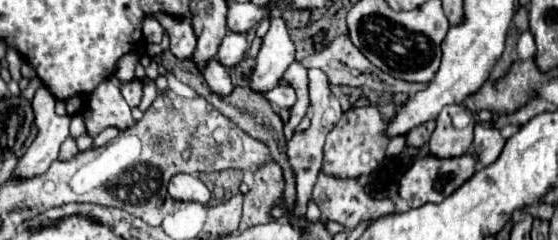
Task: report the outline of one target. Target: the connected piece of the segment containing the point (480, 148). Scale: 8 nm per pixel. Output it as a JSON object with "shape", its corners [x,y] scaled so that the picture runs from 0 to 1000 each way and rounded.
{"shape":[[[853,517],[846,642],[853,650],[857,700],[882,683],[896,650],[903,600],[907,600],[907,583],[896,567],[896,550],[889,533],[867,533],[867,525]]]}

